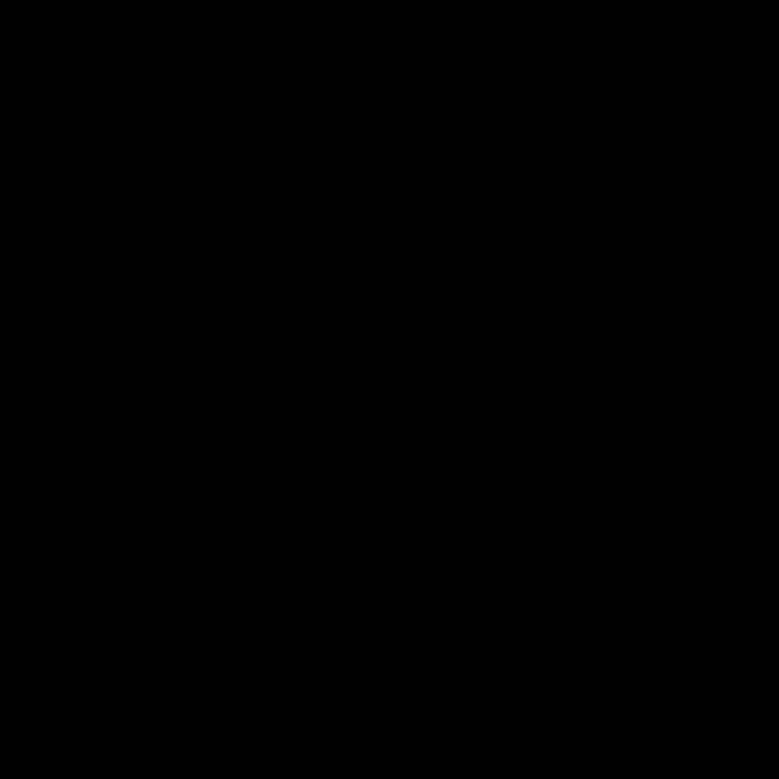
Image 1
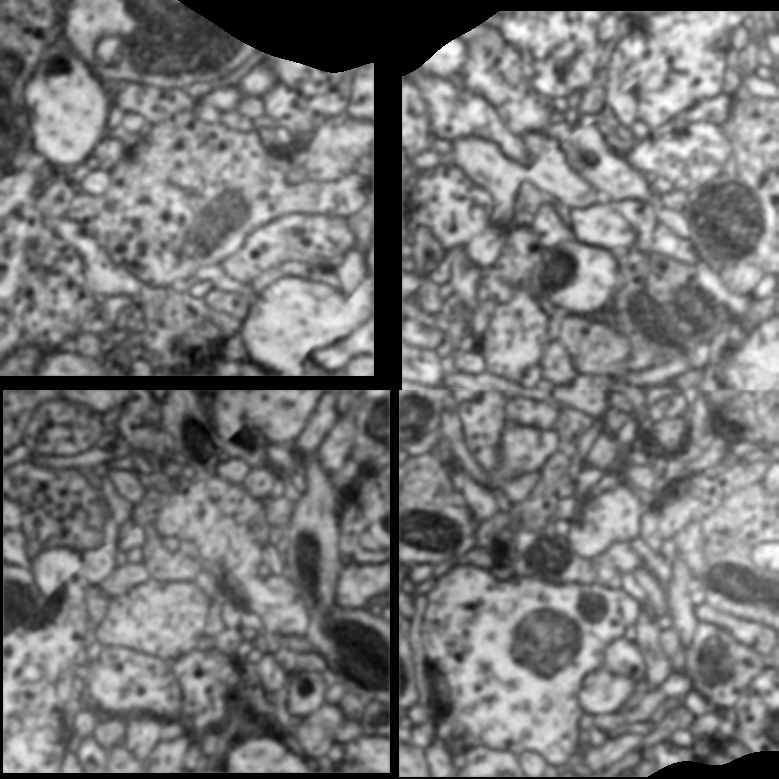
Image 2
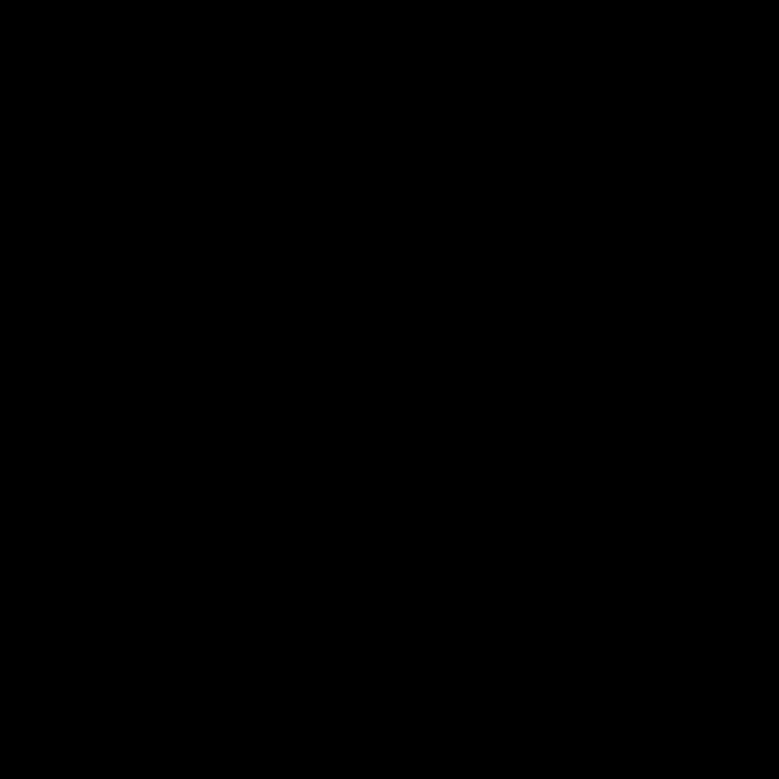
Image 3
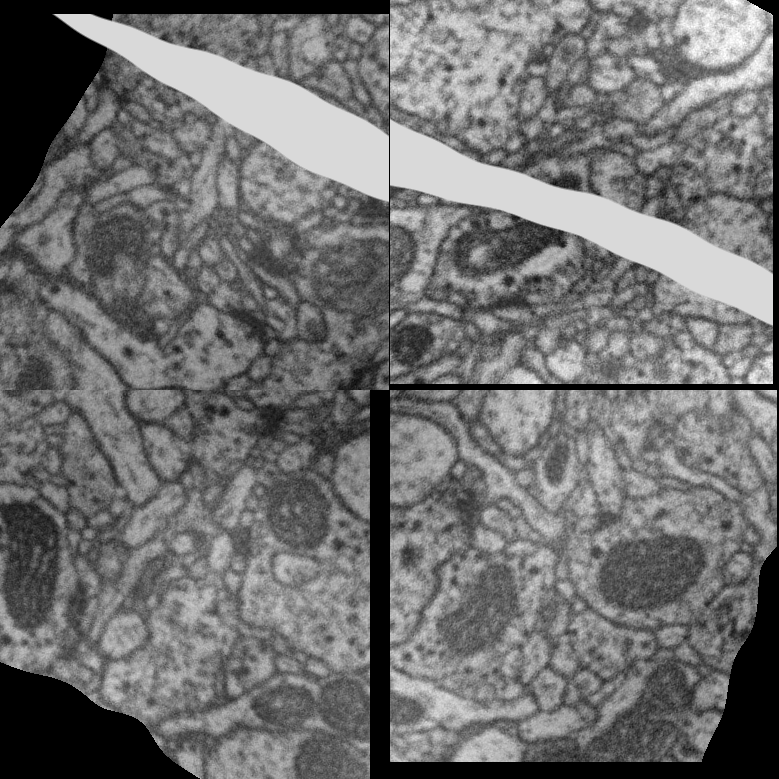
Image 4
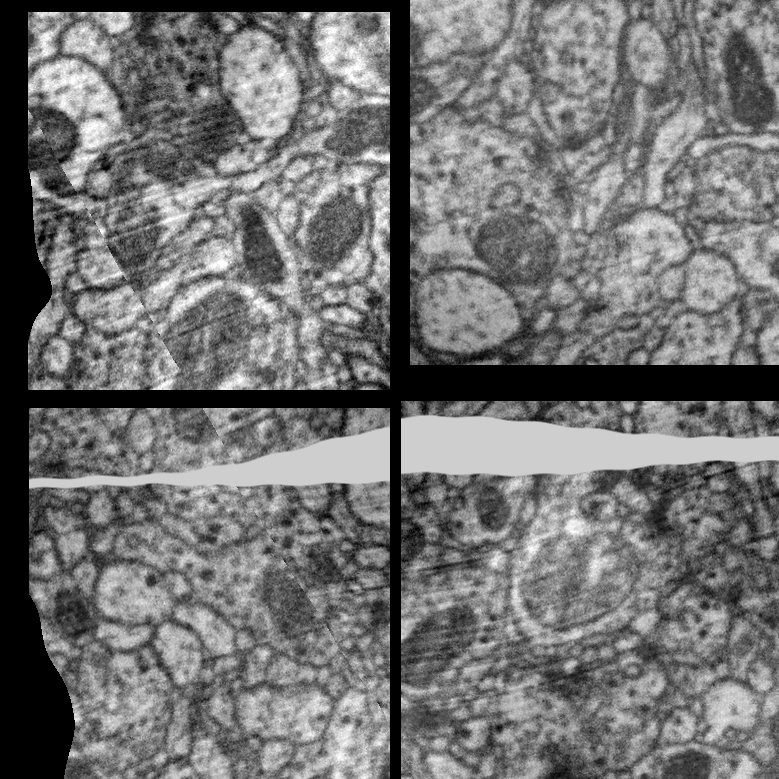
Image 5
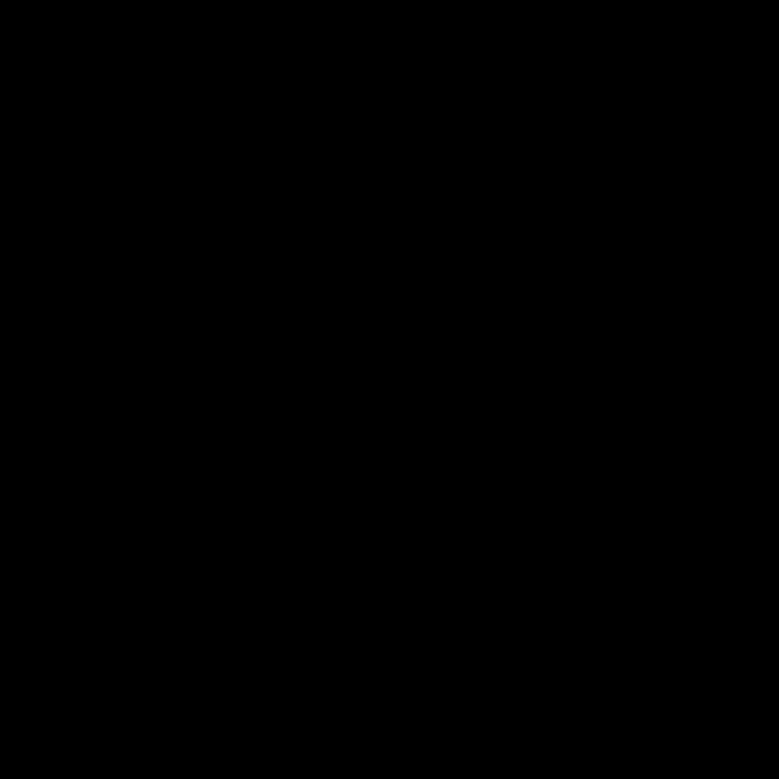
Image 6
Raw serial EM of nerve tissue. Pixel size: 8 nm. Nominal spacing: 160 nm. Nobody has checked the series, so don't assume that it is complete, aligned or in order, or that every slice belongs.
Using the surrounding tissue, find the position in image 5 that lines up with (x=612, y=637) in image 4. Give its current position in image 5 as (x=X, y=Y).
(x=206, y=272)

